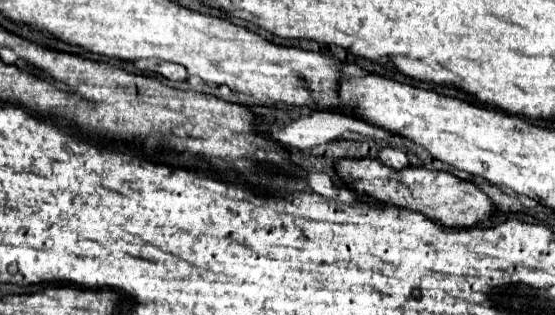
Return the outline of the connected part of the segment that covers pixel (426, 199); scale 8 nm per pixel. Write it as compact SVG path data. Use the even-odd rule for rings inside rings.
M372 157L362 159L340 159L336 163L338 177L356 193L374 197L382 203L392 203L396 207L404 207L408 211L418 211L424 217L450 227L450 229L464 229L472 227L480 221L486 221L494 215L496 207L474 183L458 179L450 171L430 171L422 167L406 167L406 169L392 169Z

